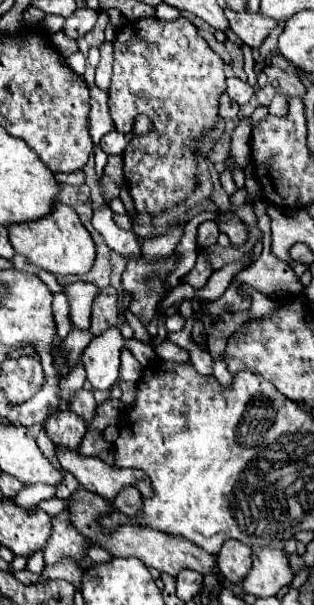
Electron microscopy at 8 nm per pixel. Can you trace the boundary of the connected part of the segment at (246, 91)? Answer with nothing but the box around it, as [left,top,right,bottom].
[226,77,254,105]

